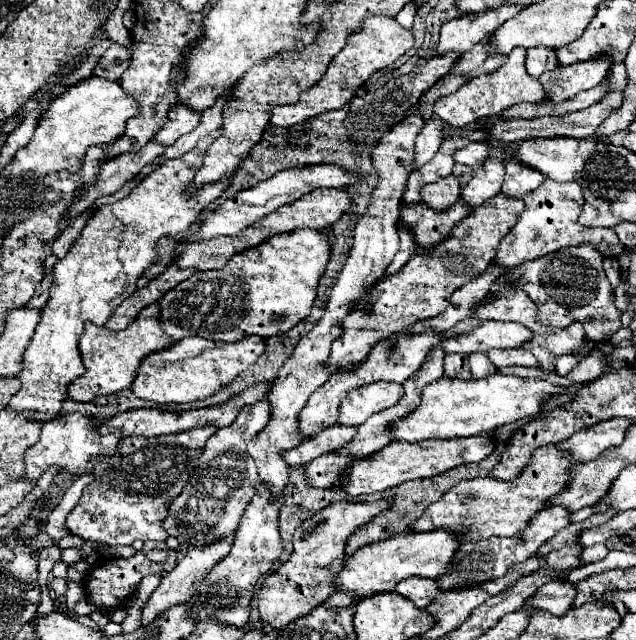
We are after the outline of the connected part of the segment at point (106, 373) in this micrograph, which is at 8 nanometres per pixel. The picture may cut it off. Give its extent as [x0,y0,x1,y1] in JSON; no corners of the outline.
[68,304,176,402]

